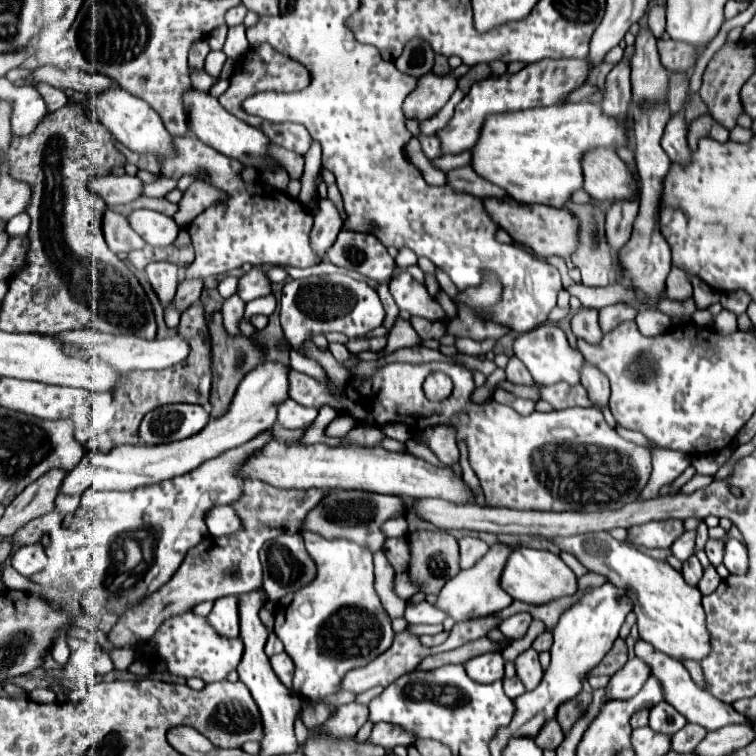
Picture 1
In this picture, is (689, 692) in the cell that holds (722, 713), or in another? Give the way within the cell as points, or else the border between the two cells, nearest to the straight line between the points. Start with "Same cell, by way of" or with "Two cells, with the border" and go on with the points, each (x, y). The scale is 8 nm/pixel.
Same cell, by way of (706, 703)

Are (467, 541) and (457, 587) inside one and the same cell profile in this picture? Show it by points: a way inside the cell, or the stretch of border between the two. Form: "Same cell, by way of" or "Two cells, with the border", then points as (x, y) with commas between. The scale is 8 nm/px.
Two cells, with the border (461, 570), (472, 568), (488, 552), (490, 542)

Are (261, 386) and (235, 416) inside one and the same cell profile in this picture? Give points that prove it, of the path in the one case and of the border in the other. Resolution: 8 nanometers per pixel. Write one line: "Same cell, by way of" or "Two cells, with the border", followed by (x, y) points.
Same cell, by way of (246, 397)

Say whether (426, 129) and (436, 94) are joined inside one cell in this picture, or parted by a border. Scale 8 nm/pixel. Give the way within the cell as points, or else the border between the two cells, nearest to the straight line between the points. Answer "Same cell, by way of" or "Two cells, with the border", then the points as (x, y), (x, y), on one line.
Two cells, with the border (420, 122), (429, 120), (432, 116), (438, 114), (457, 89)

